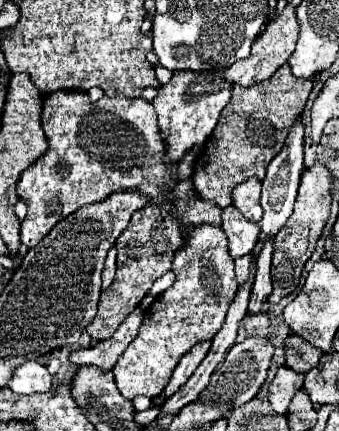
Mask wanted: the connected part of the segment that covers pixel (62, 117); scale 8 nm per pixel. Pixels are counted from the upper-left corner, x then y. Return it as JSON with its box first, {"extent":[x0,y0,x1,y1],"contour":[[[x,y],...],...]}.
{"extent":[18,91,194,247],"contour":[[[56,91],[52,95],[46,95],[42,101],[42,127],[48,139],[48,151],[28,169],[24,169],[18,179],[18,197],[28,207],[28,215],[22,221],[22,245],[26,247],[36,247],[36,243],[42,241],[58,221],[72,215],[84,205],[106,199],[114,191],[136,189],[148,201],[160,201],[162,197],[166,197],[168,189],[172,189],[182,179],[190,179],[194,171],[192,151],[188,151],[184,155],[184,161],[180,161],[176,167],[166,165],[166,143],[160,137],[156,111],[146,99],[104,95],[100,101],[90,101],[88,93]]]}

